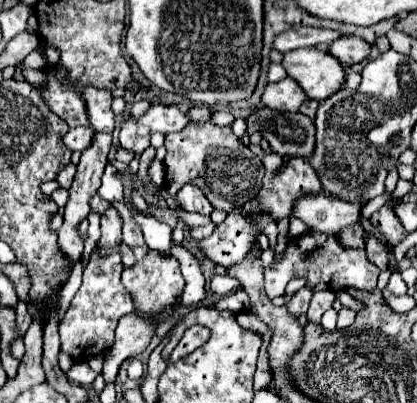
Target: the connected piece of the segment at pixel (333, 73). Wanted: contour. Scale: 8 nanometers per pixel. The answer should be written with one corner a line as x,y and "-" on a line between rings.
300,47
284,53
282,67
306,93
306,97
324,101
344,83
342,65
326,51
316,47

